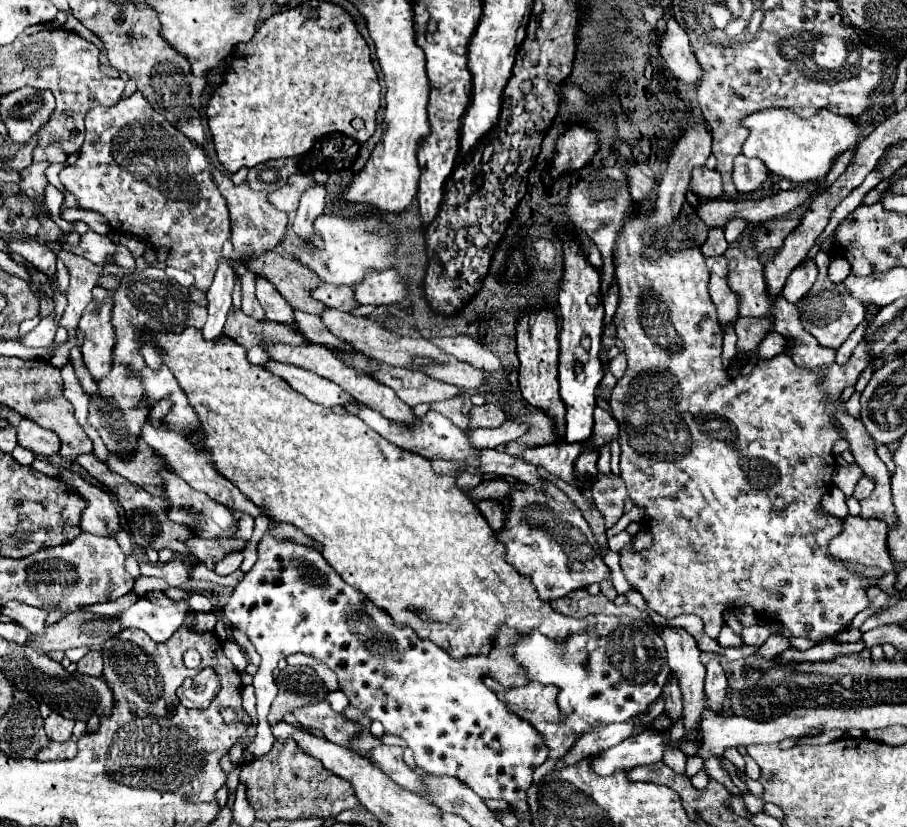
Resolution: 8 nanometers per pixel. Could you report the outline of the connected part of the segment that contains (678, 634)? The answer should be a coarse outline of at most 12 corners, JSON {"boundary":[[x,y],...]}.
{"boundary":[[660,628],[684,700],[686,756],[698,756],[704,712],[700,650],[684,628]]}

